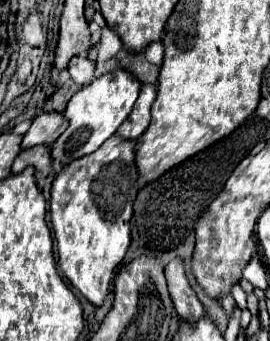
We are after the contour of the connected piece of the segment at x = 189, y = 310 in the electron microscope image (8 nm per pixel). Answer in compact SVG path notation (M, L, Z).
M174 258L166 266L166 280L168 280L168 290L176 308L176 314L180 316L180 322L196 322L204 314L204 306L196 298L196 292L192 290L186 270L184 270L184 260Z

